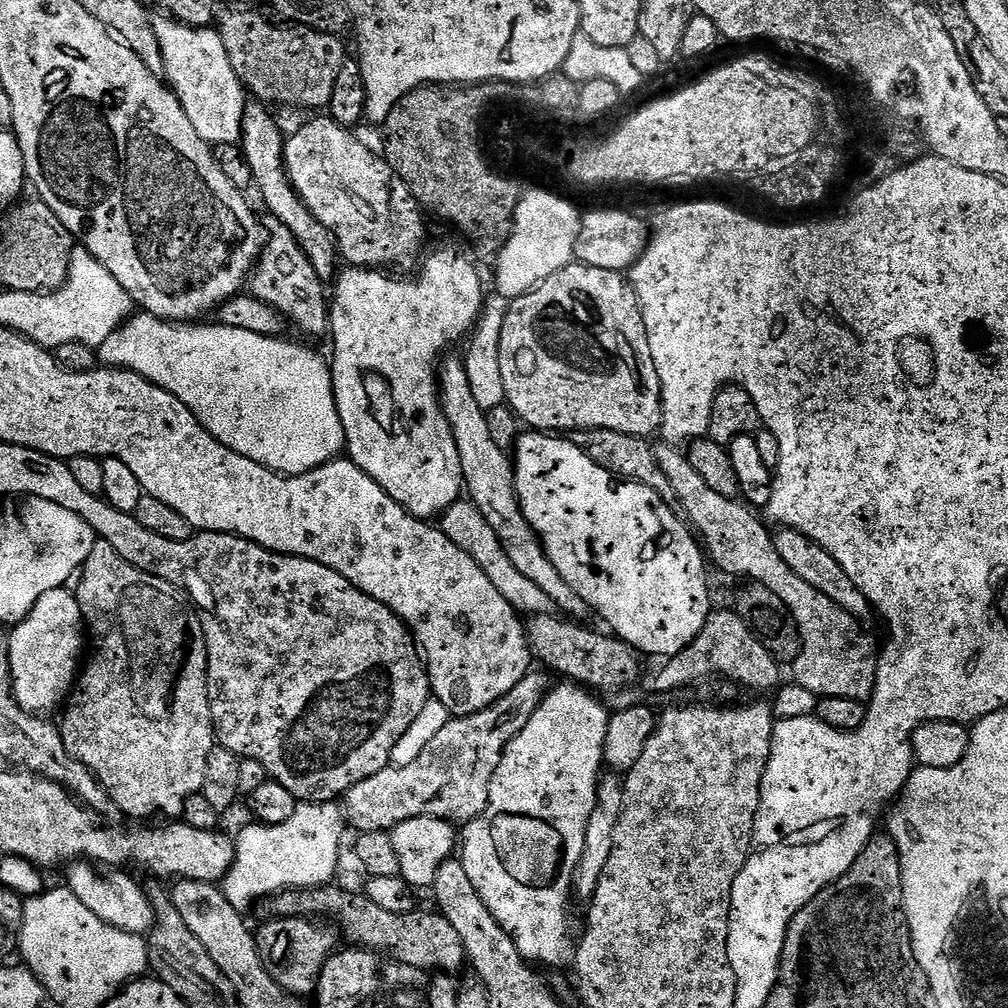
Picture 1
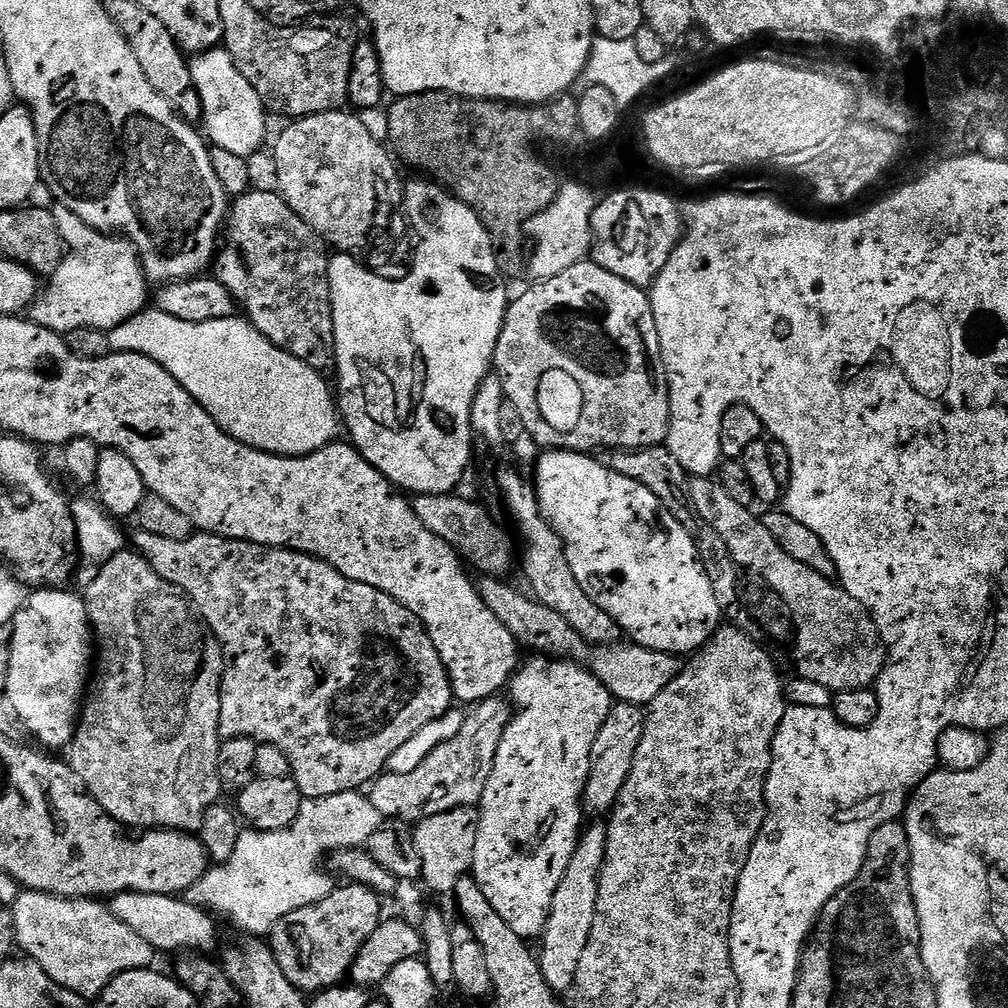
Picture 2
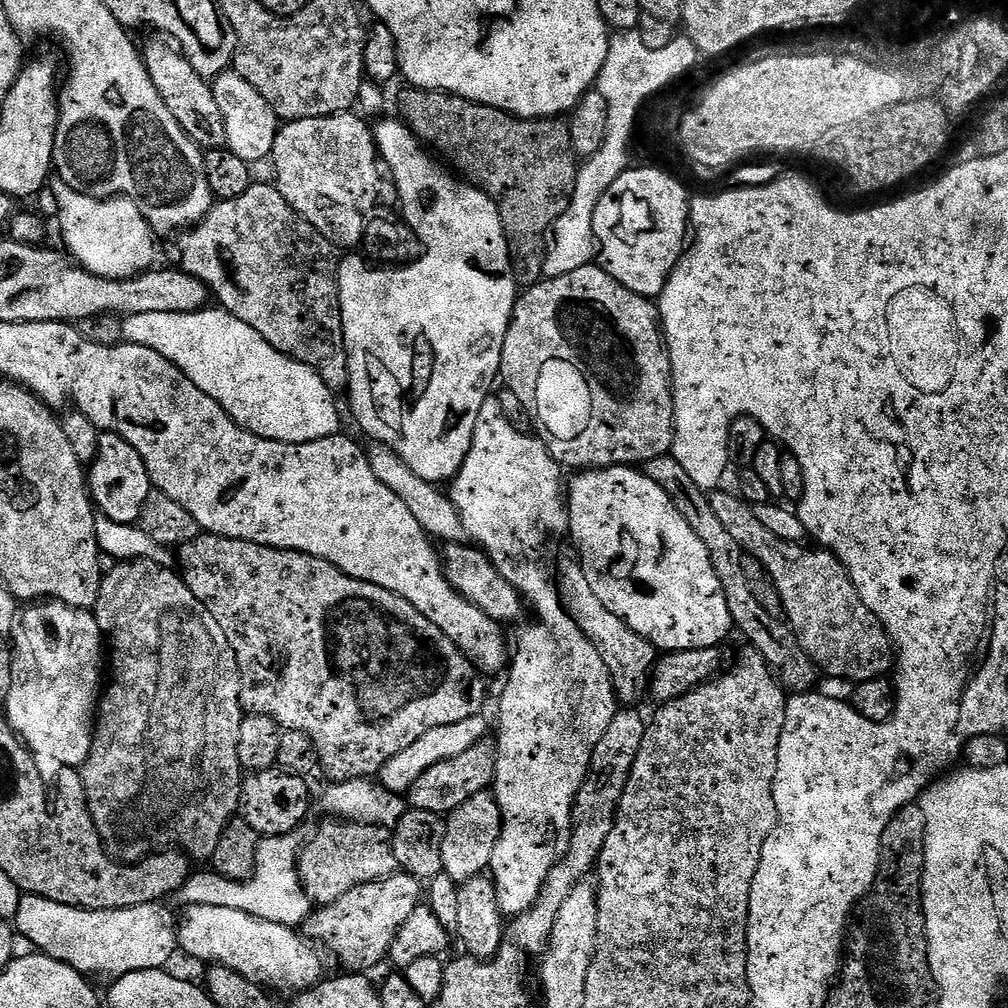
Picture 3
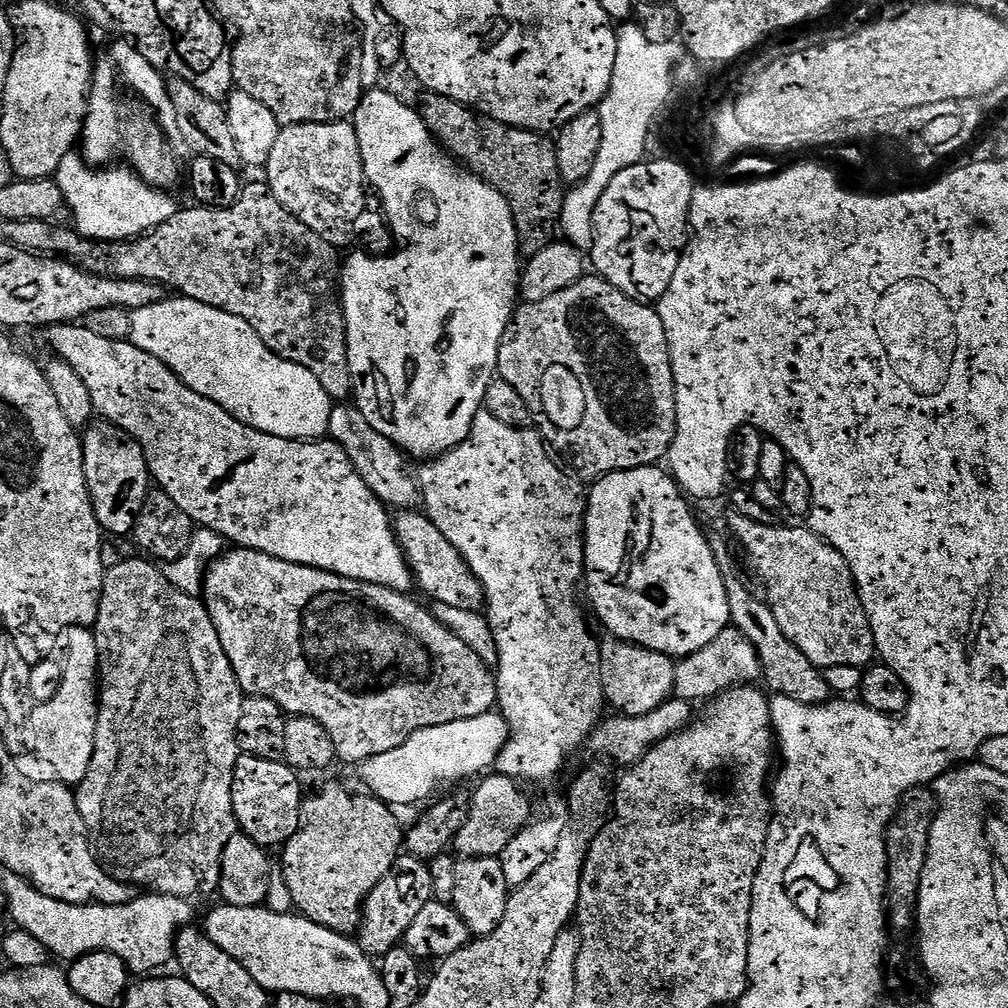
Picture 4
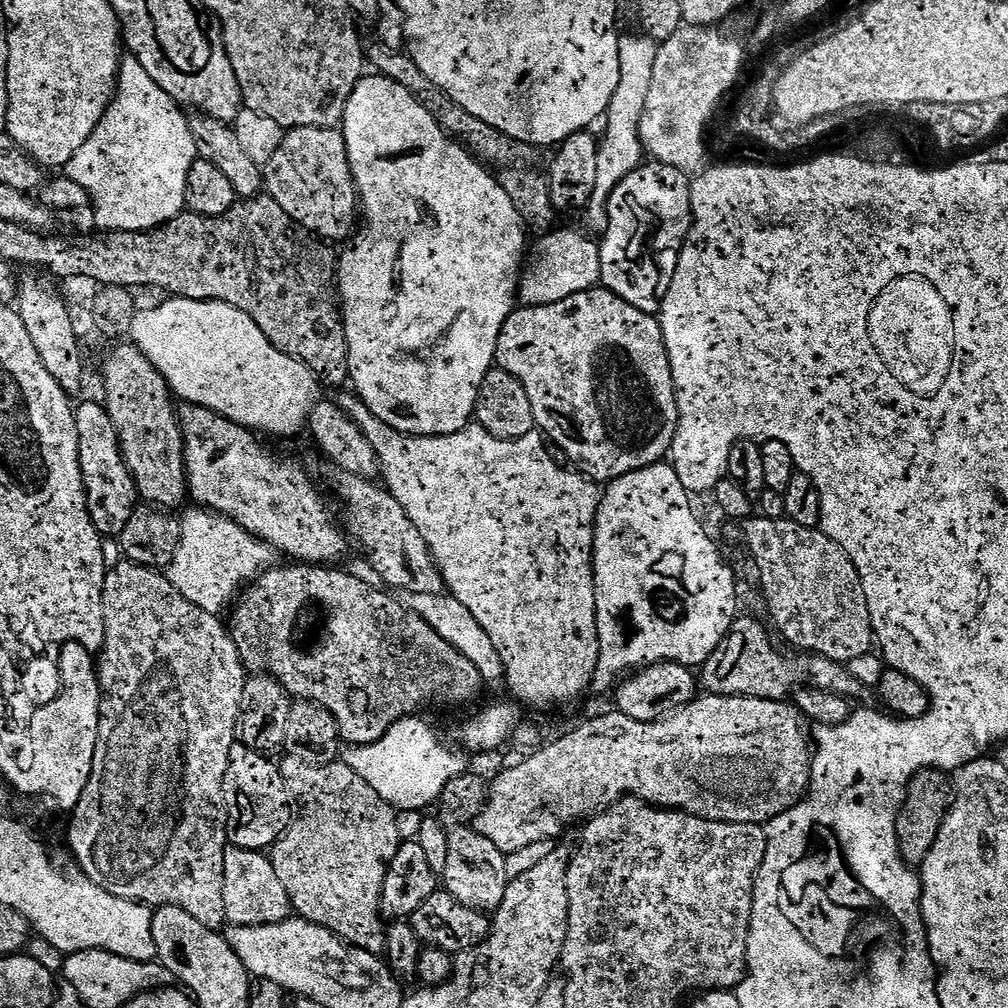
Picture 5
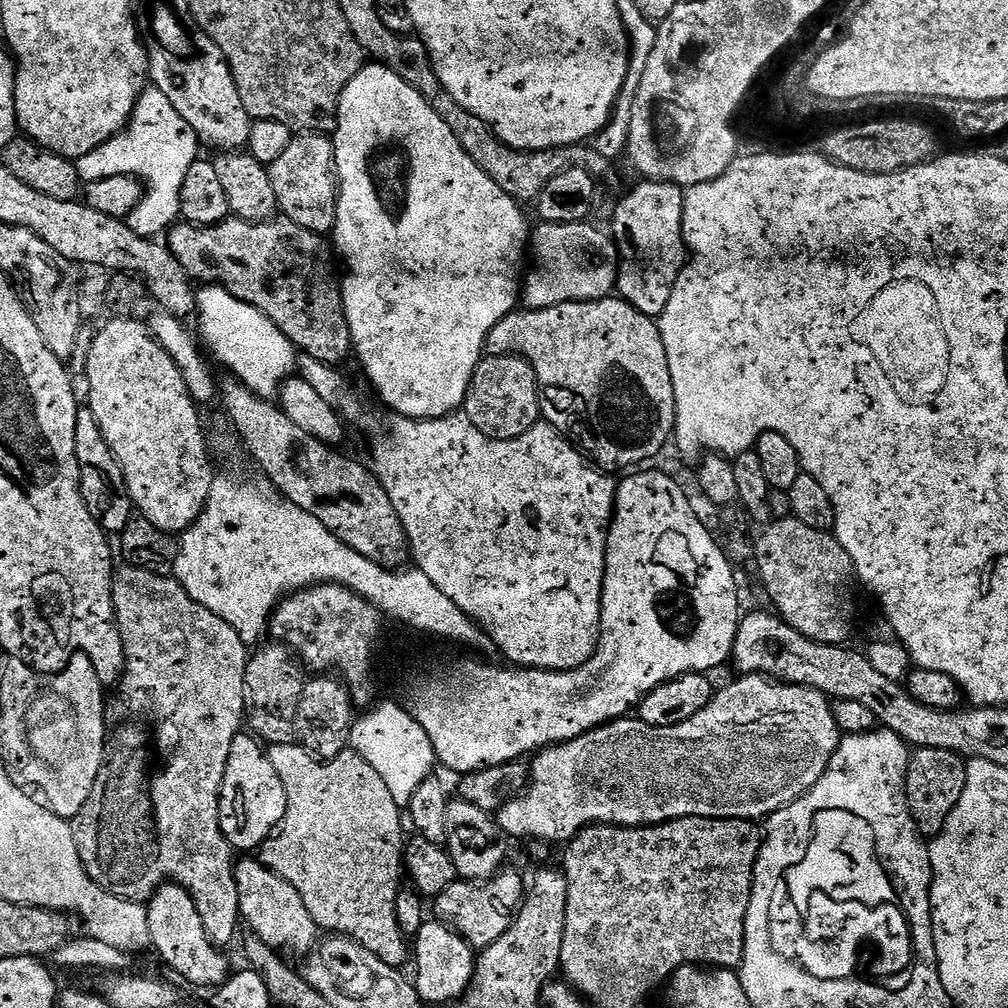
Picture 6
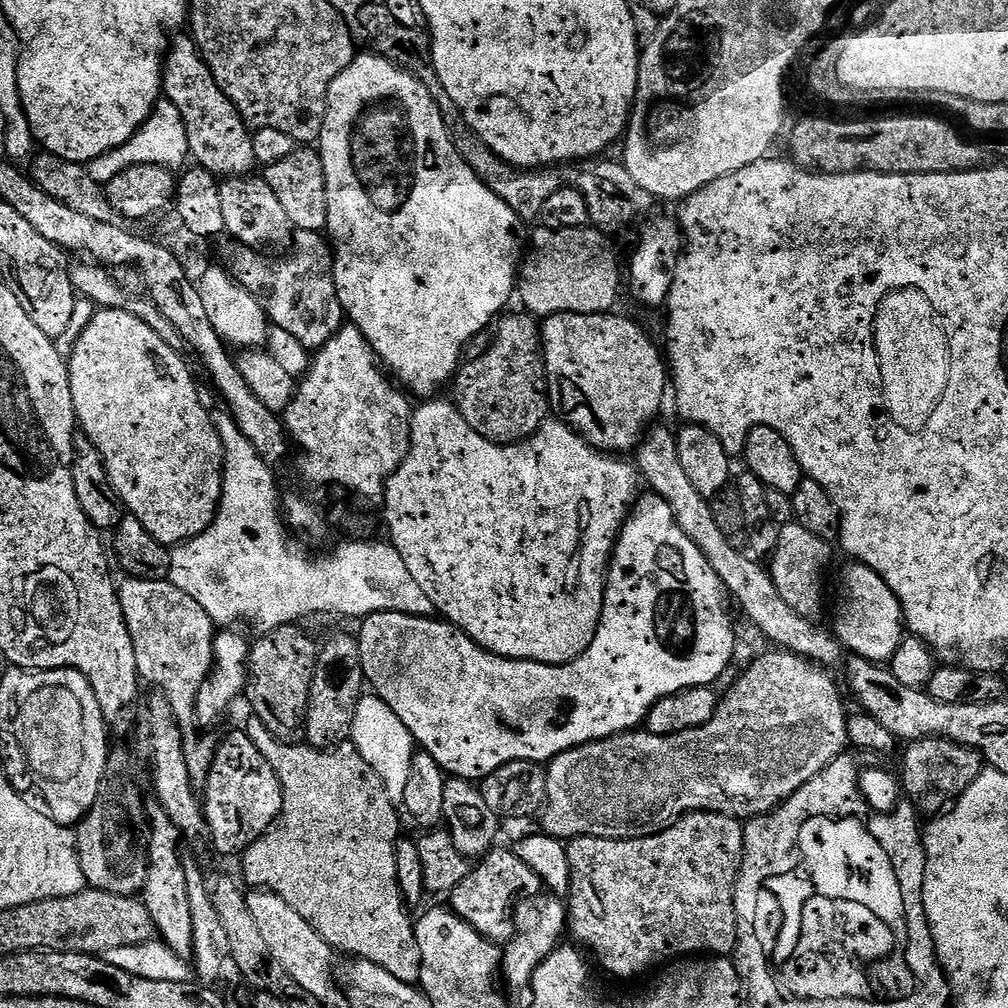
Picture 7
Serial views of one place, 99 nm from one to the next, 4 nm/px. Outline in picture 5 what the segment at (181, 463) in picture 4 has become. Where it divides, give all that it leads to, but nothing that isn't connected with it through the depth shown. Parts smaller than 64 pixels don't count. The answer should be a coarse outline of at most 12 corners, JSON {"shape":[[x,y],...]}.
{"shape":[[179,413],[197,505],[273,547],[343,554],[311,478],[246,429]]}

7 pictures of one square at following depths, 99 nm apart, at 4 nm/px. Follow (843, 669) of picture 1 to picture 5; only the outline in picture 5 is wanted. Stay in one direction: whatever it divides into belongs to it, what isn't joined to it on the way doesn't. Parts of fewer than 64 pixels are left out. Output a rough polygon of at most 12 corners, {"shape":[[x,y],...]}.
{"shape":[[752,518],[775,631],[849,662],[873,651],[850,554],[819,528]]}

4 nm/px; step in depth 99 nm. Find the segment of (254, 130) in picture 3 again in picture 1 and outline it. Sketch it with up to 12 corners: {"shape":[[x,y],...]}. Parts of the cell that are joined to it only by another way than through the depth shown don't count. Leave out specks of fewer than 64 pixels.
{"shape":[[152,16],[163,71],[209,146],[240,144],[246,89],[215,27]]}

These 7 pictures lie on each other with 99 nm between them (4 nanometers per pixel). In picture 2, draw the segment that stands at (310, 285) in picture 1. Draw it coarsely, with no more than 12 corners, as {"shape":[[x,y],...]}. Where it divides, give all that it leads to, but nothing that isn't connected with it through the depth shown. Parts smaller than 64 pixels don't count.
{"shape":[[279,191],[231,201],[215,279],[315,372],[329,249]]}

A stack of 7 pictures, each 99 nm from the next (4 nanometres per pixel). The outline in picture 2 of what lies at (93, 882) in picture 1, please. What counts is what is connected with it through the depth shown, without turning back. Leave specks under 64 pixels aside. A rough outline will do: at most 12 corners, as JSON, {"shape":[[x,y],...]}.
{"shape":[[123,892],[118,919],[157,953],[208,954],[217,921],[199,903]]}

